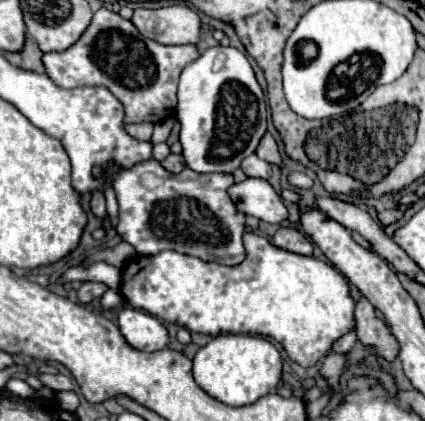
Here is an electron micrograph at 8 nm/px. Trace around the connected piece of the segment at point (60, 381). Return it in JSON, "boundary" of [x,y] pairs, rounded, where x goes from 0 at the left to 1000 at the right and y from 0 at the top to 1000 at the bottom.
{"boundary":[[[94,886],[89,900],[99,905],[99,914],[127,924],[127,929],[169,929],[169,905],[155,891],[113,891],[113,886]]]}

